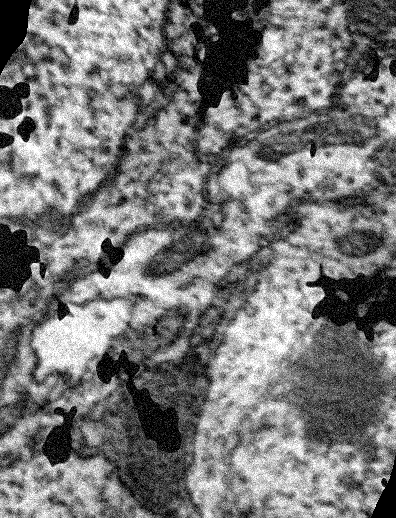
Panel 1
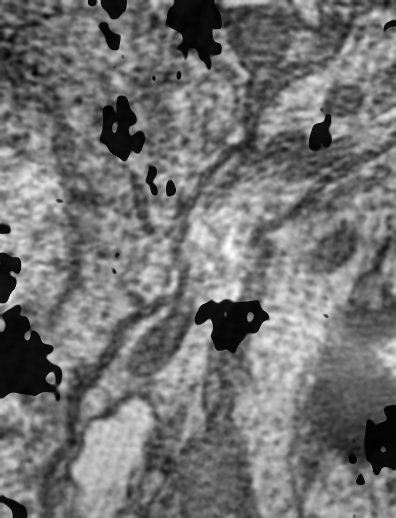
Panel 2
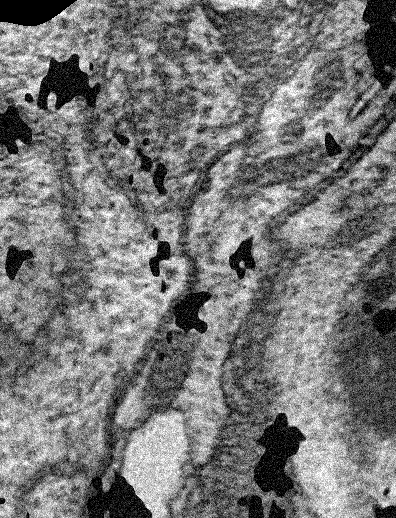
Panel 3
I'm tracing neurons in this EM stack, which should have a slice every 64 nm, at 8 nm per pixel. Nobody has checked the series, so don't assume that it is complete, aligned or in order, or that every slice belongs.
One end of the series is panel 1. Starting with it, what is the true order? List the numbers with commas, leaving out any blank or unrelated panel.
1, 2, 3

